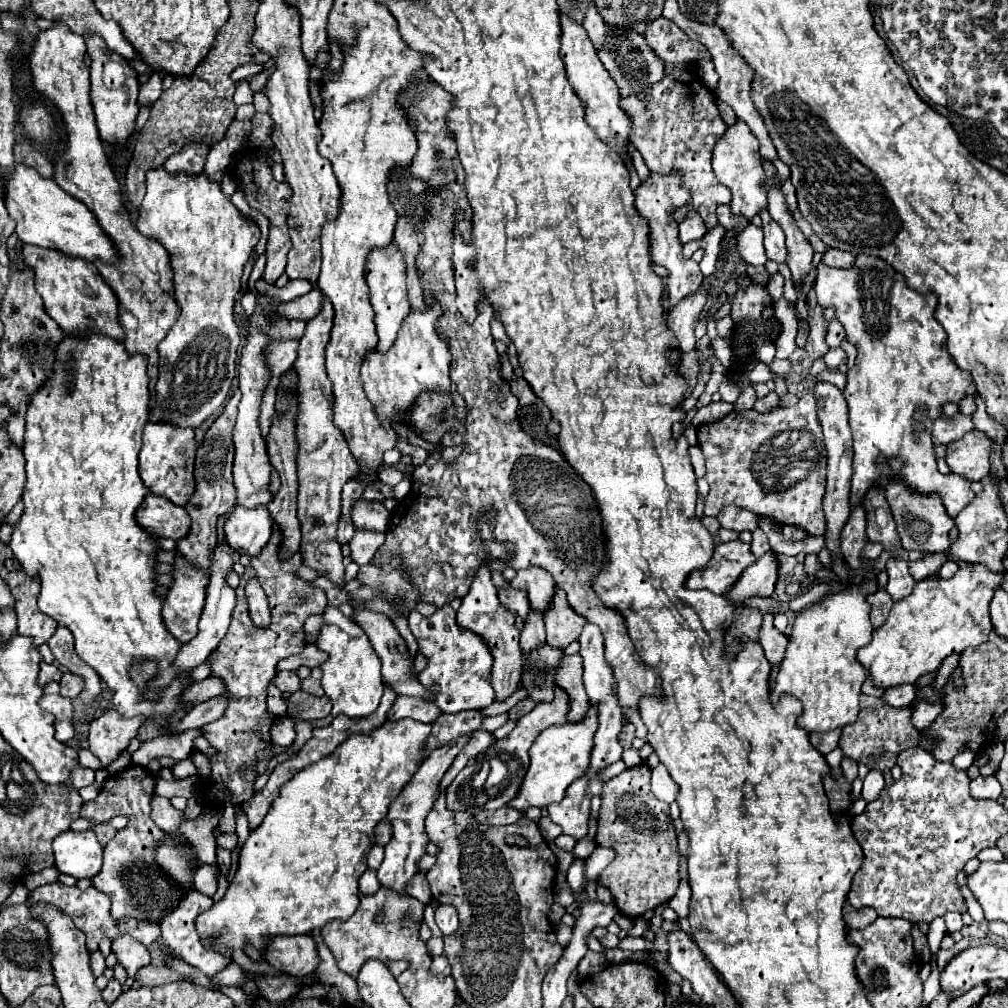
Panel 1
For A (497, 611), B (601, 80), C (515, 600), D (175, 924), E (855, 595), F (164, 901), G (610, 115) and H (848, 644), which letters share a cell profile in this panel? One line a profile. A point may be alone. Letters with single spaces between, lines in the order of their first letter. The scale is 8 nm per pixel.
A
B G
C
D
E H
F

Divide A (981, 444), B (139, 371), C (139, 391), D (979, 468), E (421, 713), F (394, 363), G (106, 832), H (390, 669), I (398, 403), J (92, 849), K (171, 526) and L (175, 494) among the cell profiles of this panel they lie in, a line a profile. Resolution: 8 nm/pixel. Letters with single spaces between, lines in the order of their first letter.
A D
B C
E
F I
G
H
J
K
L

